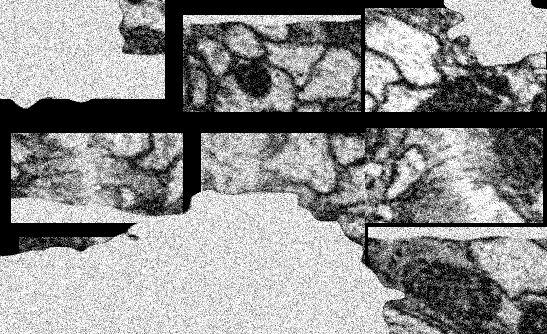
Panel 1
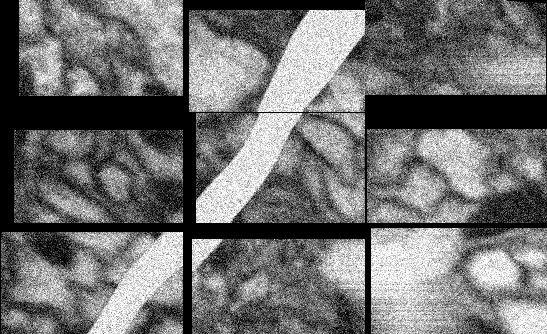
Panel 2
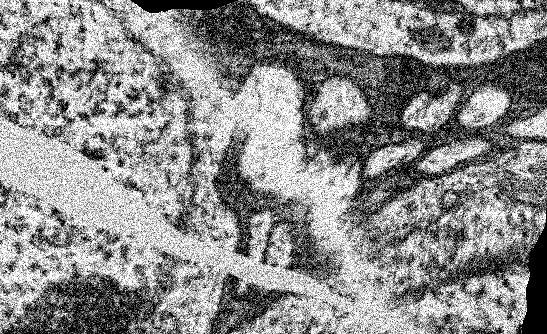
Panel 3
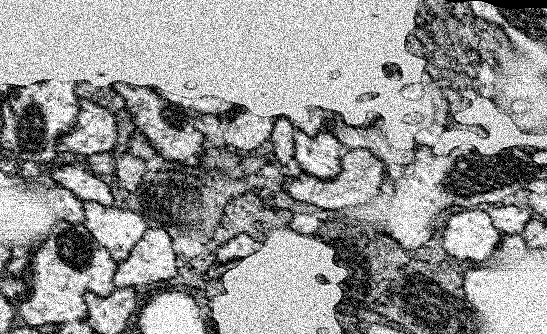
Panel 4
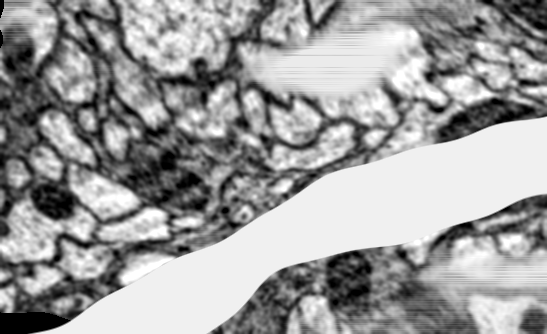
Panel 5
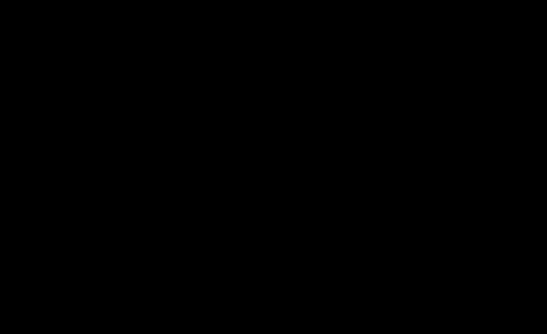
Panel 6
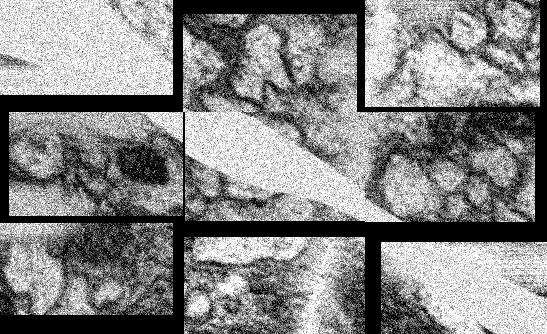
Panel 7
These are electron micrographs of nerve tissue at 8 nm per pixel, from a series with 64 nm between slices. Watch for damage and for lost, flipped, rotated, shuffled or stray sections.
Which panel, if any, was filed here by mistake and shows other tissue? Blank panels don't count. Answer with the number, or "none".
3

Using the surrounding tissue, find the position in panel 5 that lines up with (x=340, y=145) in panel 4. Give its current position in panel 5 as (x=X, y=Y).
(x=325, y=118)

